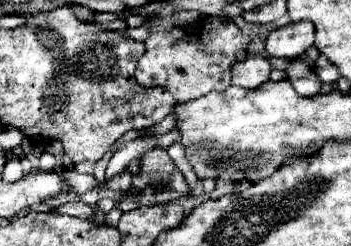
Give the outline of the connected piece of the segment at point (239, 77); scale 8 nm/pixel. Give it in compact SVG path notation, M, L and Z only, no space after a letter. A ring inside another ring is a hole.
M249 54L243 64L235 64L231 69L231 83L235 86L255 88L270 80L272 68L261 55Z

